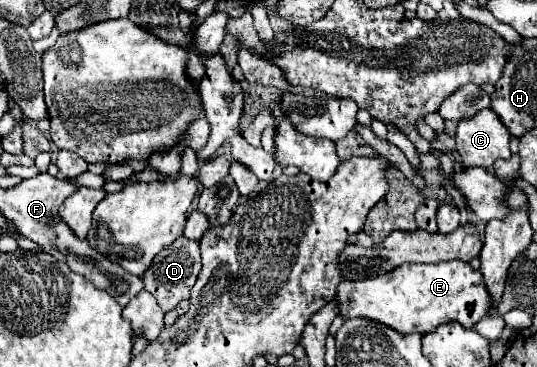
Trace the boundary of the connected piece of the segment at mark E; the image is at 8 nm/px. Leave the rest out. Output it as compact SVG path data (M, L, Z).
M444 261L434 265L406 263L390 273L362 281L342 281L336 289L336 303L340 305L338 317L342 319L370 319L406 333L430 333L438 325L458 321L466 329L472 329L480 317L490 309L490 295L482 283L480 271L474 271L464 261Z

